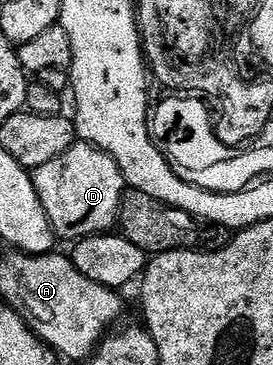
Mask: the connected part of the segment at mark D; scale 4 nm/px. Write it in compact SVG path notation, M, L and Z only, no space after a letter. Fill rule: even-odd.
M86 143L71 145L65 155L57 155L57 159L34 169L33 180L37 199L45 207L56 238L68 237L68 242L74 243L84 237L110 234L116 228L125 182L121 167L105 151Z

